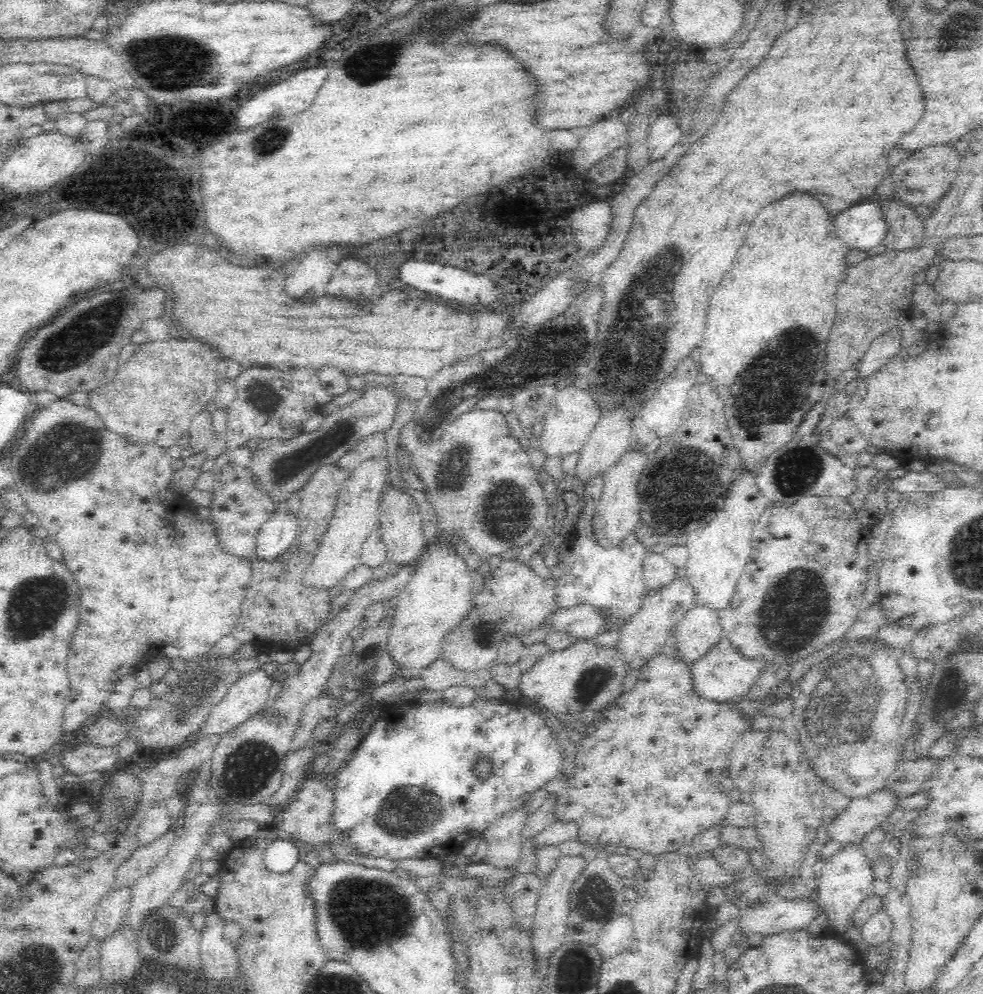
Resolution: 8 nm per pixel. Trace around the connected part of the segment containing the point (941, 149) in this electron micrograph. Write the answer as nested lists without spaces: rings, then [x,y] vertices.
[[[936,144],[916,150],[894,168],[893,186],[897,198],[909,206],[938,203],[949,191],[962,158],[953,144]]]

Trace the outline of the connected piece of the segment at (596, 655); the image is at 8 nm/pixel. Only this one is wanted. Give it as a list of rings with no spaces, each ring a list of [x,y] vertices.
[[[579,640],[564,651],[549,652],[518,680],[520,696],[529,704],[547,708],[555,716],[572,716],[584,710],[600,711],[622,693],[624,677],[630,670],[615,657],[614,648],[597,649],[591,640]]]

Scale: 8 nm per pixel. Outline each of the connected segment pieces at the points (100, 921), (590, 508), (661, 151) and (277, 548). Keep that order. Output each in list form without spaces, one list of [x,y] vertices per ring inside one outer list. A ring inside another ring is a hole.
[[[130,888],[114,890],[100,901],[90,930],[98,942],[104,942],[107,936],[119,929],[128,902],[130,902]]]
[[[602,477],[590,479],[586,486],[585,496],[580,506],[580,509],[584,510],[582,518],[586,523],[580,522],[575,525],[580,536],[574,540],[572,554],[561,564],[564,576],[555,580],[555,601],[559,607],[573,607],[586,603],[594,608],[594,611],[598,613],[598,618],[602,619],[603,630],[606,632],[618,630],[620,632],[628,620],[640,610],[649,593],[642,584],[642,560],[646,556],[646,547],[633,533],[614,549],[603,550],[592,544],[593,540],[589,536],[590,518],[600,499],[601,488]]]
[[[662,115],[654,118],[647,134],[647,152],[649,159],[662,159],[683,134],[683,130],[672,116]]]
[[[279,508],[258,532],[254,552],[258,560],[274,562],[293,544],[299,525],[294,515]]]

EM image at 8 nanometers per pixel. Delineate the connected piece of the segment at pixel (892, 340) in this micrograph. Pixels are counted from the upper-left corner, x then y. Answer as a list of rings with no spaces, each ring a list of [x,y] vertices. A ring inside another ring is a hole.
[[[893,327],[890,331],[880,334],[870,342],[865,355],[858,364],[858,379],[870,372],[875,372],[884,363],[890,360],[890,357],[896,355],[901,349],[902,329]]]

